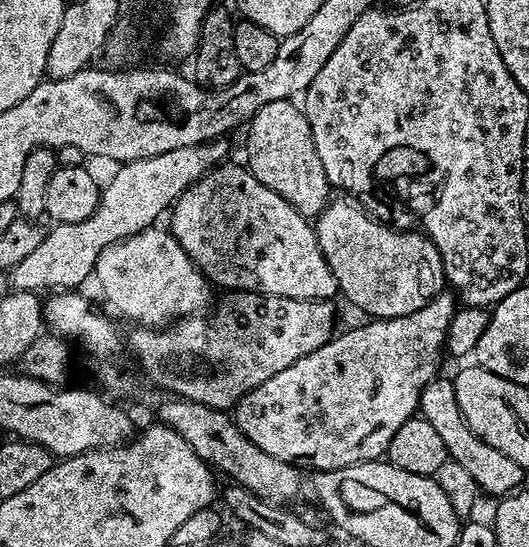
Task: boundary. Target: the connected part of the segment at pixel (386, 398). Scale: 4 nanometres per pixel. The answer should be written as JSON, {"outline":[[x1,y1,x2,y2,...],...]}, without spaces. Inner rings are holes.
{"outline":[[441,290,430,298,423,310,415,310,415,314,390,320,373,318,365,322,369,324,349,328,346,332,338,331,332,340,319,346,319,350,301,356,299,362,287,370,279,370,275,378,267,378,263,386,247,393,232,409,231,415,242,434,259,446,259,450,306,470,330,472,364,460,382,459,399,426,418,415,425,387,438,379,441,352,443,356,445,339,458,307,456,295]]}

